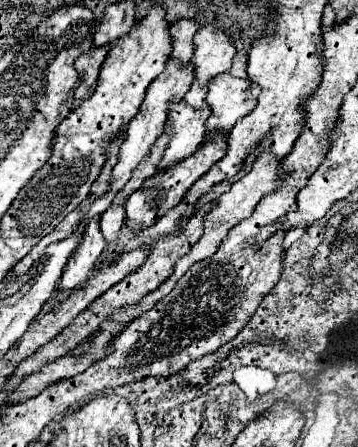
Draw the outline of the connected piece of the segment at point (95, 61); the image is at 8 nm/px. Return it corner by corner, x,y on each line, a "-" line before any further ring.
101,46
101,48
89,50
87,54
81,54
77,58
75,68
81,74
81,80
83,80
83,84
87,88
93,88
95,86
97,76
99,76
99,70
101,70
101,64
107,58
107,52
109,52
109,46

